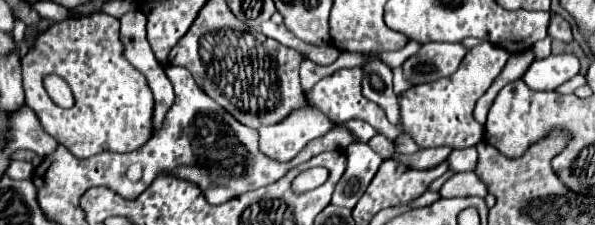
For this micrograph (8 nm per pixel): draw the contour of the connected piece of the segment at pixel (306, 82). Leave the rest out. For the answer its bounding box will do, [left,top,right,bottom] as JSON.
[301,59,337,91]

